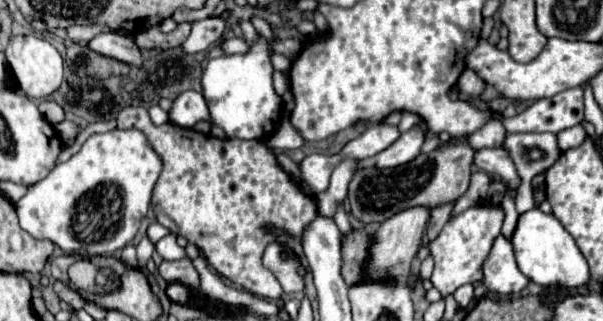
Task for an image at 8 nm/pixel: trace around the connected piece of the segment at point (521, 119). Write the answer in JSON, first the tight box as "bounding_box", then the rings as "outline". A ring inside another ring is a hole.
{"bounding_box":[505,88,583,132],"outline":[[[569,88],[553,98],[533,102],[513,118],[505,118],[507,132],[561,132],[583,120],[583,88]]]}

